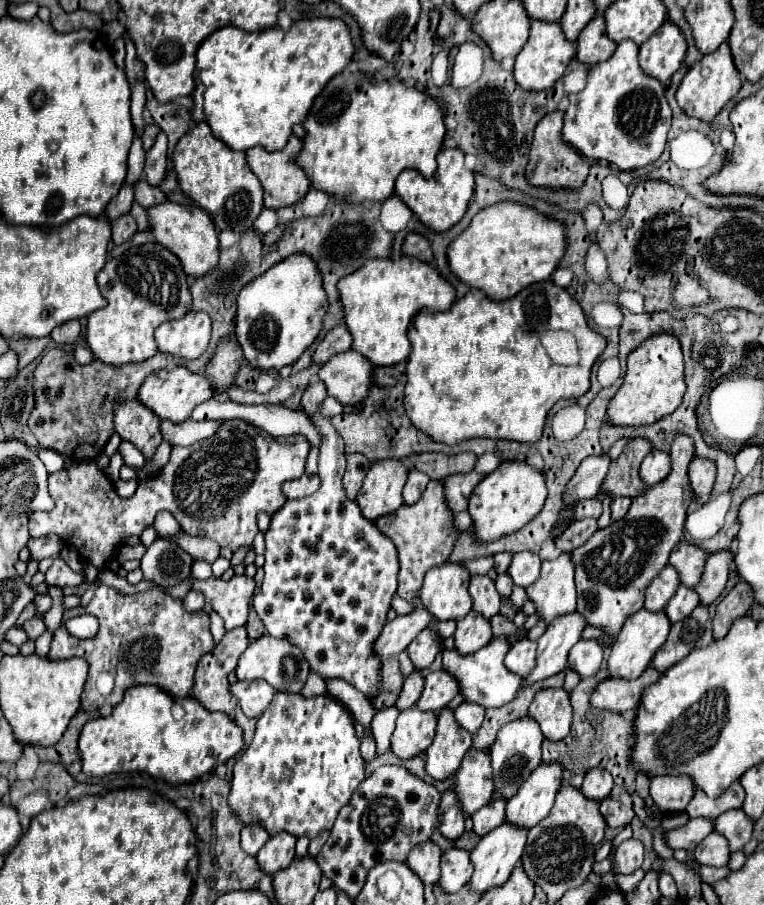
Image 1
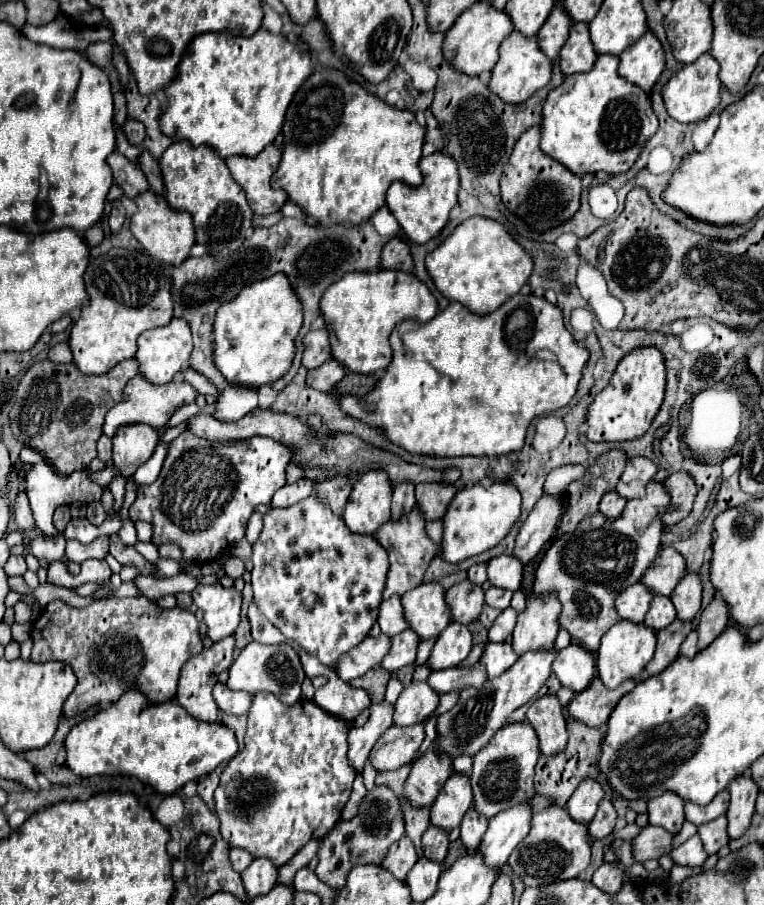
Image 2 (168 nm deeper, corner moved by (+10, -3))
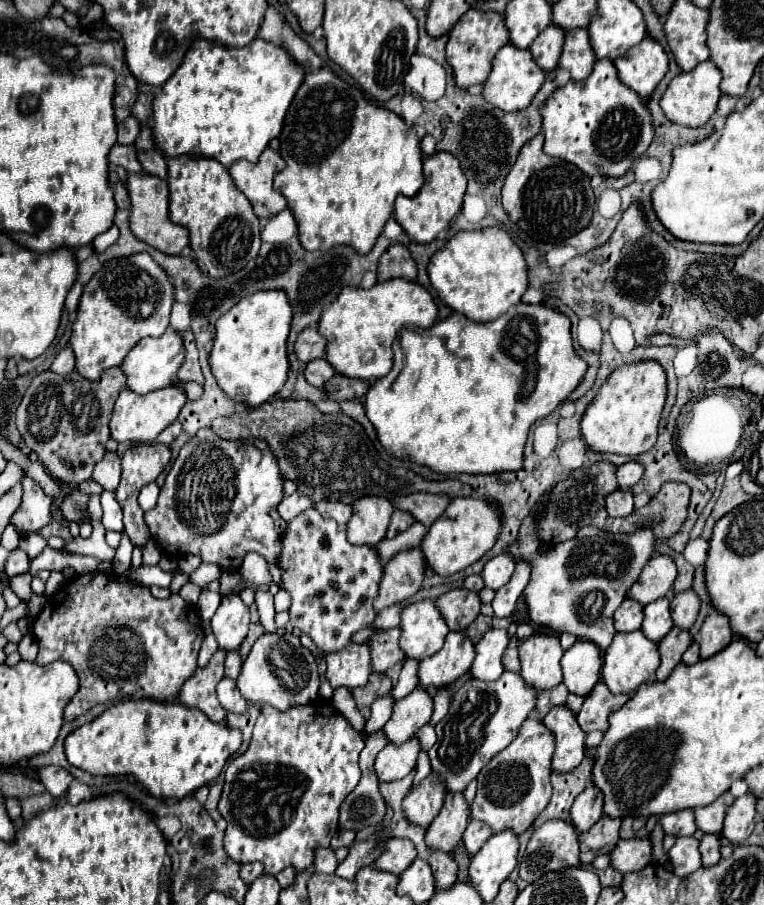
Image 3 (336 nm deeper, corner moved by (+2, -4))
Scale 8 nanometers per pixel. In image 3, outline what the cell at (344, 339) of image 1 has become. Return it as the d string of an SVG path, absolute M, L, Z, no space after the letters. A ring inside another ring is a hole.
M306 328L306 332L302 332L302 336L298 336L296 340L296 354L298 354L298 360L308 364L312 360L318 360L318 358L324 358L326 356L326 338L318 332L318 328Z

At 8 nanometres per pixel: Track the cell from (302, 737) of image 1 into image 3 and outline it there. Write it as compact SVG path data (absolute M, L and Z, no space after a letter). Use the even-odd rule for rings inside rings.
M304 704L304 706L294 706L288 708L286 712L280 712L272 706L262 706L260 716L256 720L254 726L254 734L252 734L252 742L248 746L248 750L240 756L236 756L228 768L226 768L226 782L224 782L224 790L222 790L222 798L218 804L218 810L222 814L222 818L228 822L226 828L226 836L224 836L224 850L226 854L236 860L238 864L246 864L246 862L262 862L264 864L264 872L266 874L278 874L282 868L286 866L294 866L296 870L306 870L312 864L314 858L314 850L316 848L328 848L330 840L334 838L334 834L338 832L338 818L340 818L340 806L346 800L346 796L354 790L354 786L360 780L360 770L358 770L358 754L364 748L364 736L360 732L356 732L350 722L346 722L344 716L338 716L338 712L334 712L334 708L330 704Z

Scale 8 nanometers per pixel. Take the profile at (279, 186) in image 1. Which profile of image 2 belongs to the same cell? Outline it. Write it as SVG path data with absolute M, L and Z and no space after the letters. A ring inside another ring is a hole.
M274 143L267 145L256 157L228 157L226 165L232 177L246 193L248 205L256 215L270 215L280 211L288 195L282 189L274 189L270 179L280 162L282 149Z

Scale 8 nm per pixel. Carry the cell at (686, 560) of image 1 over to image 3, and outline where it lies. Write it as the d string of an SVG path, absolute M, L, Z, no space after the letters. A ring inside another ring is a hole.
M656 554L654 560L646 564L638 582L630 588L628 598L638 600L640 604L650 604L652 600L672 596L672 588L678 576L678 568L672 556Z

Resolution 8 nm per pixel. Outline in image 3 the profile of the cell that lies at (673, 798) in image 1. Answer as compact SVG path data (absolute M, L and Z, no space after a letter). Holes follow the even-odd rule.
M678 810L660 816L660 824L670 836L692 836L696 832L696 822L692 810Z

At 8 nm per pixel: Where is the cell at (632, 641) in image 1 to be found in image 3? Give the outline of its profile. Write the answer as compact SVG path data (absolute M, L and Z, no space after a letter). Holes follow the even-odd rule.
M640 630L634 632L618 632L614 642L604 652L604 666L602 666L602 680L614 694L634 694L636 688L654 678L656 668L660 666L660 652L658 644L646 638Z

